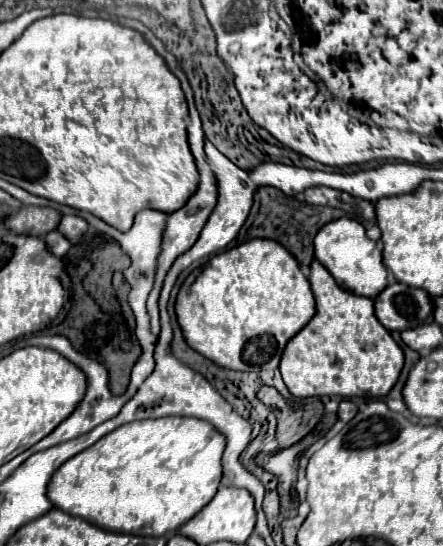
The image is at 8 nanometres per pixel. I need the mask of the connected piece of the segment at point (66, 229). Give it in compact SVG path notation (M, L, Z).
M76 215L70 217L62 217L58 231L68 239L68 241L78 241L82 237L82 233L88 229L88 223Z

